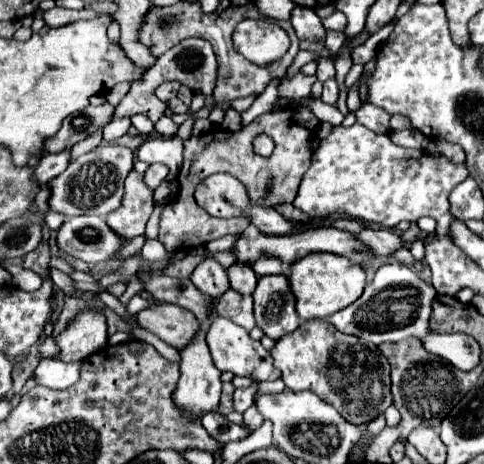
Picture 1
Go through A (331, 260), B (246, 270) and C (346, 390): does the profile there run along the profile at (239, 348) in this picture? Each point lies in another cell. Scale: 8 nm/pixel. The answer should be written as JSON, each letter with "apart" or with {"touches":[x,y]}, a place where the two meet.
{"A":"apart","B":"apart","C":{"touches":[273,364]}}

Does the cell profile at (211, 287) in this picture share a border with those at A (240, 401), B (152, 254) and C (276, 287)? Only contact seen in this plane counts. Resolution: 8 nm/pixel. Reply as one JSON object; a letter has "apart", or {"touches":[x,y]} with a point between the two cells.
{"A":"apart","B":"apart","C":"apart"}

